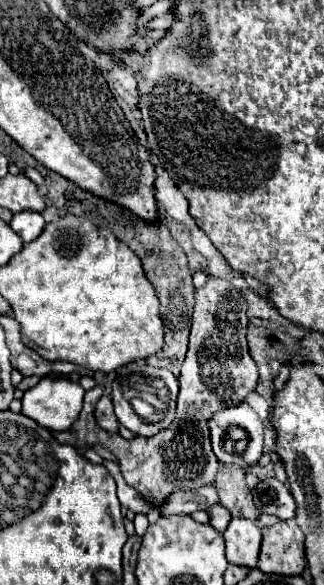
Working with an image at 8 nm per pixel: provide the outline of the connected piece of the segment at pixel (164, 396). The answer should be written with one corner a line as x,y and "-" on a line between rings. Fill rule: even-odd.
145,360
131,362
127,368
129,368
129,370
123,370
123,368
121,368
121,372
117,370
117,378
115,378
115,382
113,382
111,398
113,398
113,404
115,404
115,416
117,416
117,420
119,420
123,426
127,426
133,434
137,434
137,436
153,436
153,434
157,434
159,430
167,428
167,426
171,424
171,420
175,418
175,400
177,400
177,392
179,392
177,378
175,378
173,372
169,372
167,368
153,368
153,366
149,366
-
133,396
139,396
139,398
147,400
149,404
153,404
155,408
163,410
161,422
155,422
155,424
145,422
145,420
133,410
133,406
129,404
129,400
131,400

